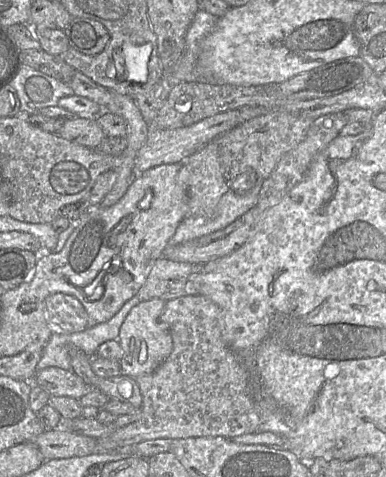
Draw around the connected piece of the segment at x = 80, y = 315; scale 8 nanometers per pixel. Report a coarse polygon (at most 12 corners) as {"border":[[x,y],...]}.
{"border":[[64,293],[47,297],[52,332],[91,327],[81,302]]}

